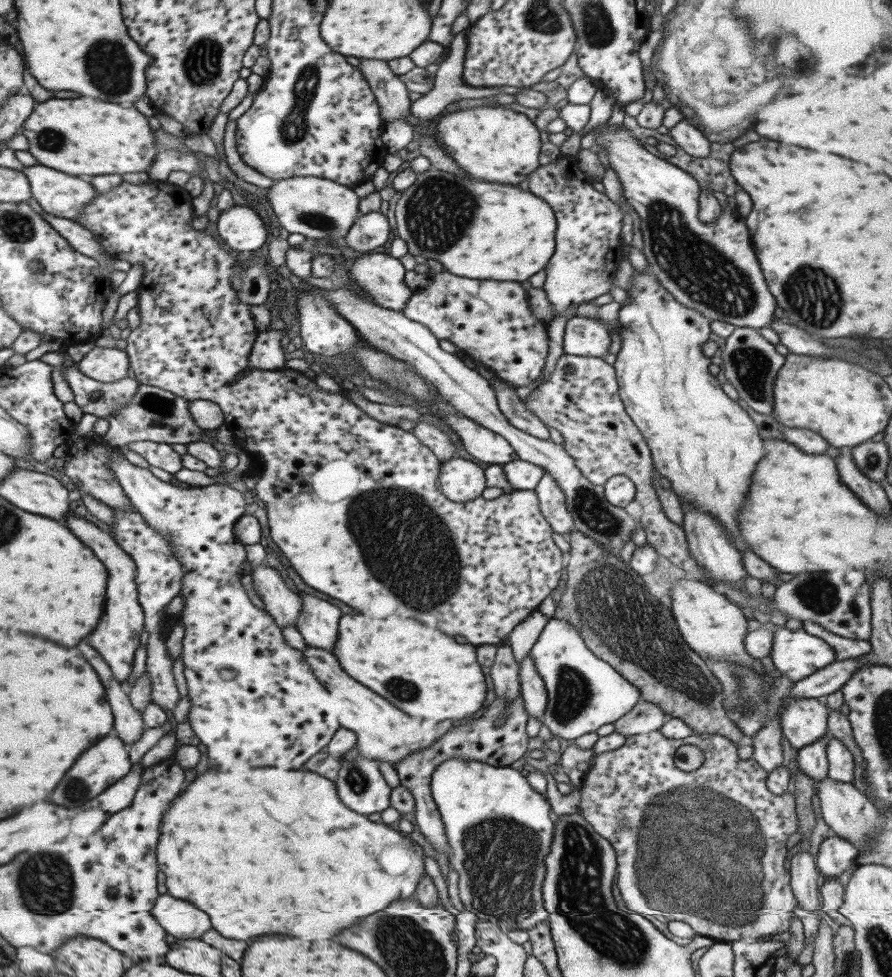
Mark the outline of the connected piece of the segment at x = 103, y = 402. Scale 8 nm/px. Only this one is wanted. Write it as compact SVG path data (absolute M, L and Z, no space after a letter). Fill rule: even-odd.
M76 364L62 368L64 378L72 391L73 402L82 414L93 414L97 418L113 416L127 404L139 389L139 381L125 378L117 383L97 382L76 370Z

